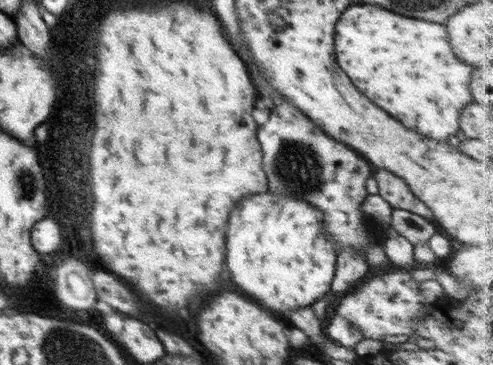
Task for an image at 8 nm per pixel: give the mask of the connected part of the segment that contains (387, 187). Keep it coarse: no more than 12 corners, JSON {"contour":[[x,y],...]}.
{"contour":[[374,170],[378,194],[390,207],[437,225],[432,210],[395,174]]}

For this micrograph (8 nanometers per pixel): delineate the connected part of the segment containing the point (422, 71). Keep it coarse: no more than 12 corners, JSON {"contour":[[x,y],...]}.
{"contour":[[350,6],[336,56],[404,126],[461,138],[476,68],[444,24]]}

